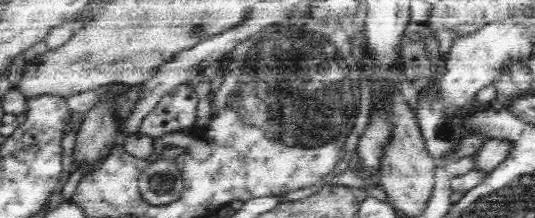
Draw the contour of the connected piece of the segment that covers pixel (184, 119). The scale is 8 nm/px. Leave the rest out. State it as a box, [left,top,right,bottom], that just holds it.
[139,82,199,140]

